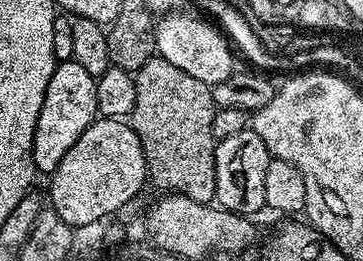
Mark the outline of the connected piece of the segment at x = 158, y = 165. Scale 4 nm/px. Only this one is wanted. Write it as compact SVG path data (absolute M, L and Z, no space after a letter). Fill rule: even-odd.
M154 57L134 72L138 101L130 116L130 125L144 150L148 179L164 193L185 195L199 203L211 204L216 198L216 144L212 126L217 106L212 99L212 88L161 57Z

